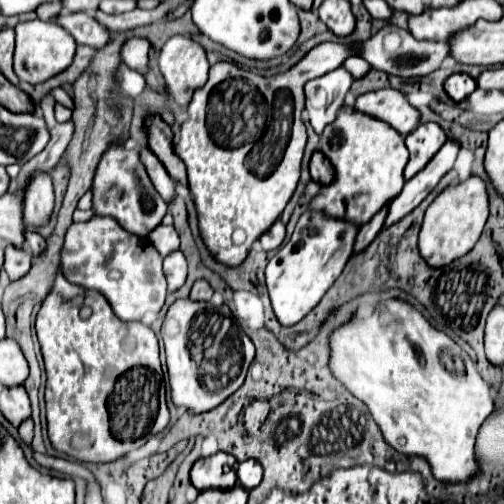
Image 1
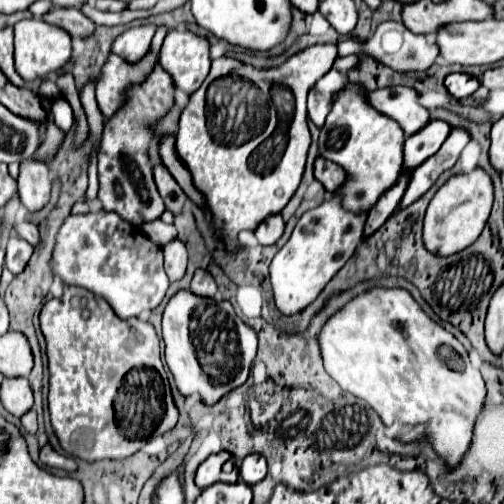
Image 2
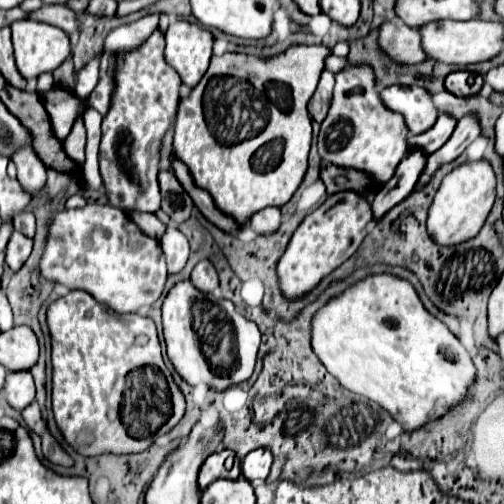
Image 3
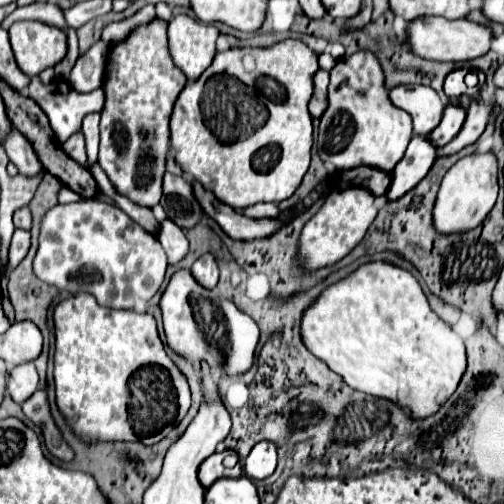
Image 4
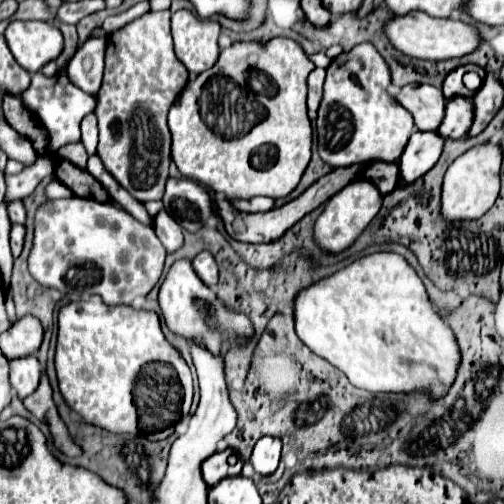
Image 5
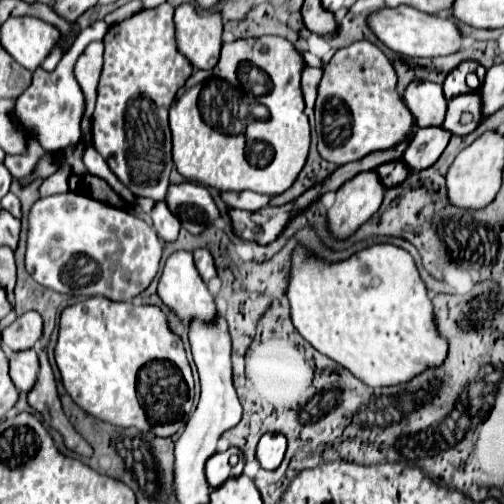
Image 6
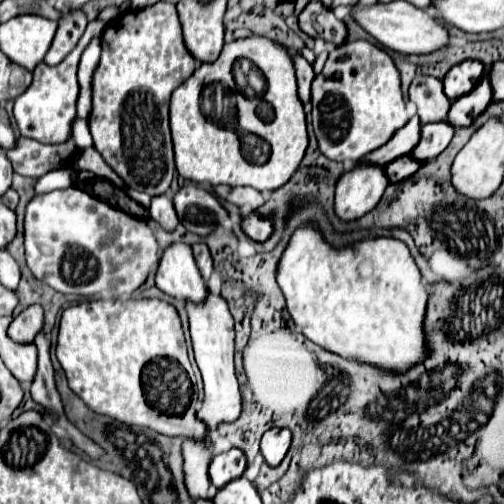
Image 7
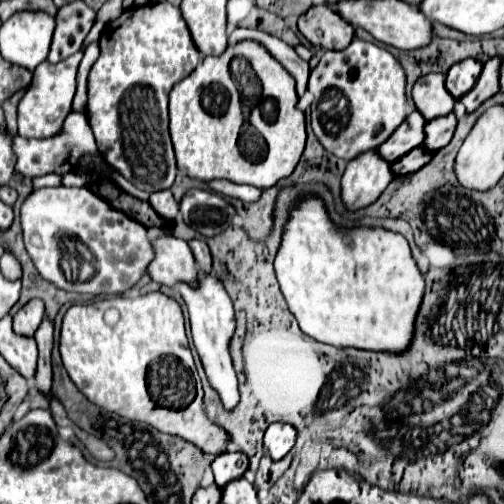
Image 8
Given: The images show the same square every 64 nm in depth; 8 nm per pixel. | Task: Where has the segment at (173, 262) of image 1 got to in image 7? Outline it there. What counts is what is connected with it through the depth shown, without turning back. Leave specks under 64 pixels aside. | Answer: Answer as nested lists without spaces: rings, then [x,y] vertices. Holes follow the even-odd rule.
[[[166,194],[152,198],[150,216],[152,216],[152,220],[156,220],[166,232],[172,232],[172,230],[178,226],[178,216],[176,216],[176,212],[174,212],[172,200],[170,200]]]

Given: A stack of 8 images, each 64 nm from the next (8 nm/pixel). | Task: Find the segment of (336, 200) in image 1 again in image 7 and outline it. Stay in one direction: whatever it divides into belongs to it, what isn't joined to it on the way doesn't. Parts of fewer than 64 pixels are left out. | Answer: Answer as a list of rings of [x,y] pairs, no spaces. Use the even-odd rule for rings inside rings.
[[[356,40],[330,52],[324,70],[312,82],[312,108],[320,152],[344,164],[380,148],[410,120],[400,90],[400,72],[392,58],[368,40]]]

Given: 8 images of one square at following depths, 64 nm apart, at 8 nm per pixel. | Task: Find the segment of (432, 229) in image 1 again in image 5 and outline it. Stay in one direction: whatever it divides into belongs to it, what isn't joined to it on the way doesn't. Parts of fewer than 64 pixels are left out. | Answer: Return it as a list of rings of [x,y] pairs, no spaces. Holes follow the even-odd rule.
[[[480,144],[456,158],[442,184],[442,218],[446,222],[458,222],[458,220],[478,220],[484,216],[496,202],[500,192],[500,164],[502,164],[502,152],[498,144]]]

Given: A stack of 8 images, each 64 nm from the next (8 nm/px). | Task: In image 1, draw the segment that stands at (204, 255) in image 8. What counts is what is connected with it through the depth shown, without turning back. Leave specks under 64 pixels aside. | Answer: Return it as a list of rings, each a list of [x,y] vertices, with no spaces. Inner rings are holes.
[[[196,280],[194,286],[192,286],[192,292],[190,292],[190,300],[202,300],[202,302],[208,302],[212,298],[212,288],[206,280]]]

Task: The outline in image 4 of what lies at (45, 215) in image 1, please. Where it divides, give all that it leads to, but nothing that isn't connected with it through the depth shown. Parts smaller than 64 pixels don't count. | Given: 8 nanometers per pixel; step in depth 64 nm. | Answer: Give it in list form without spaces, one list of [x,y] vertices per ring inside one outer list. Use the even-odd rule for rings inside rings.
[[[12,132],[6,138],[4,150],[6,150],[10,162],[16,164],[18,174],[32,178],[32,176],[38,176],[42,172],[42,164],[38,160],[32,144],[20,132]]]

